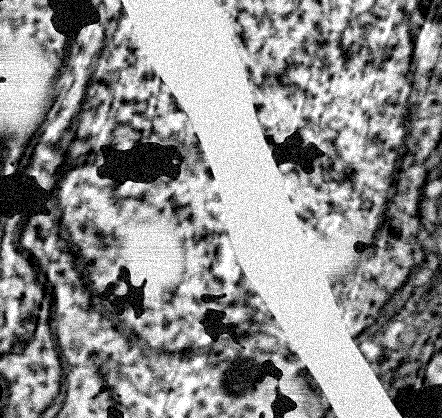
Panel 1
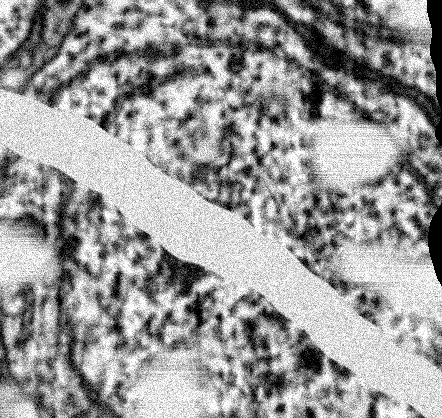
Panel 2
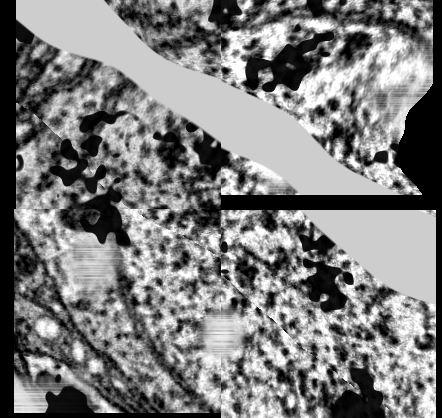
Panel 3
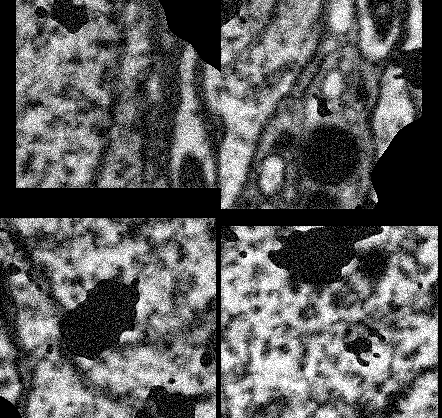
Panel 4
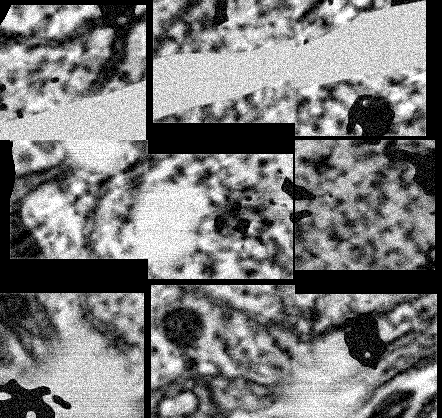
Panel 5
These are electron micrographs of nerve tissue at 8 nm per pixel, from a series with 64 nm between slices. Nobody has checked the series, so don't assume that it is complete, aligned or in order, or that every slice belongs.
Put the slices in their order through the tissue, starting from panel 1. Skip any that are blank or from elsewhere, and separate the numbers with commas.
1, 5, 4, 2, 3

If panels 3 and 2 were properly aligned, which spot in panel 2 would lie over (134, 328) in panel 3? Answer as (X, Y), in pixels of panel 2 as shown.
(65, 371)

